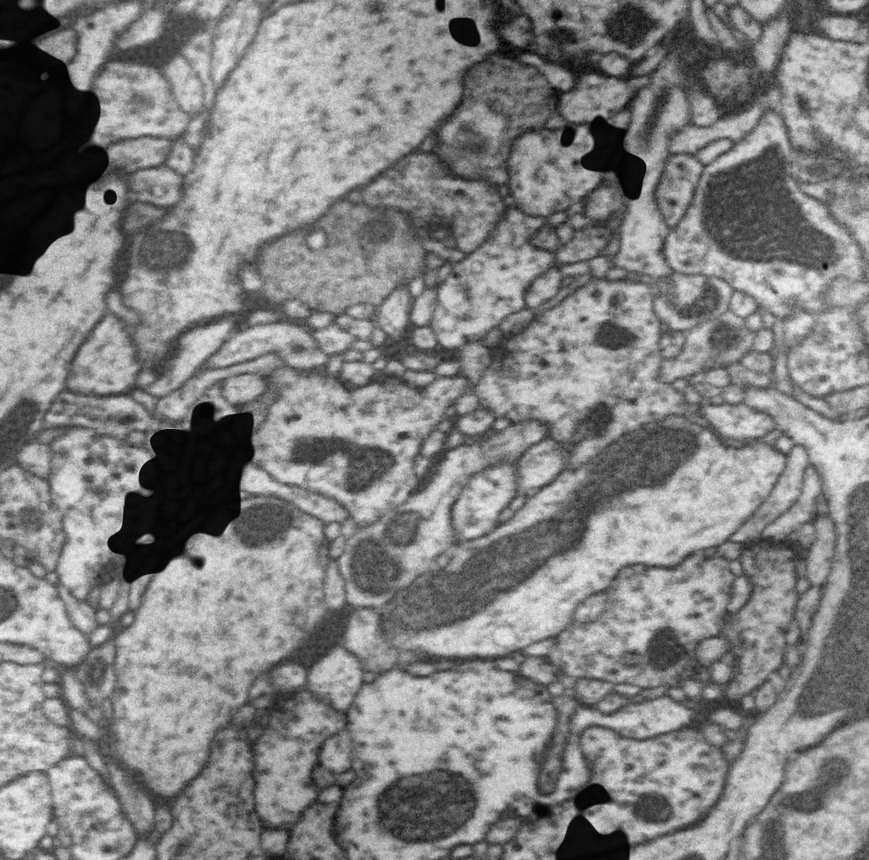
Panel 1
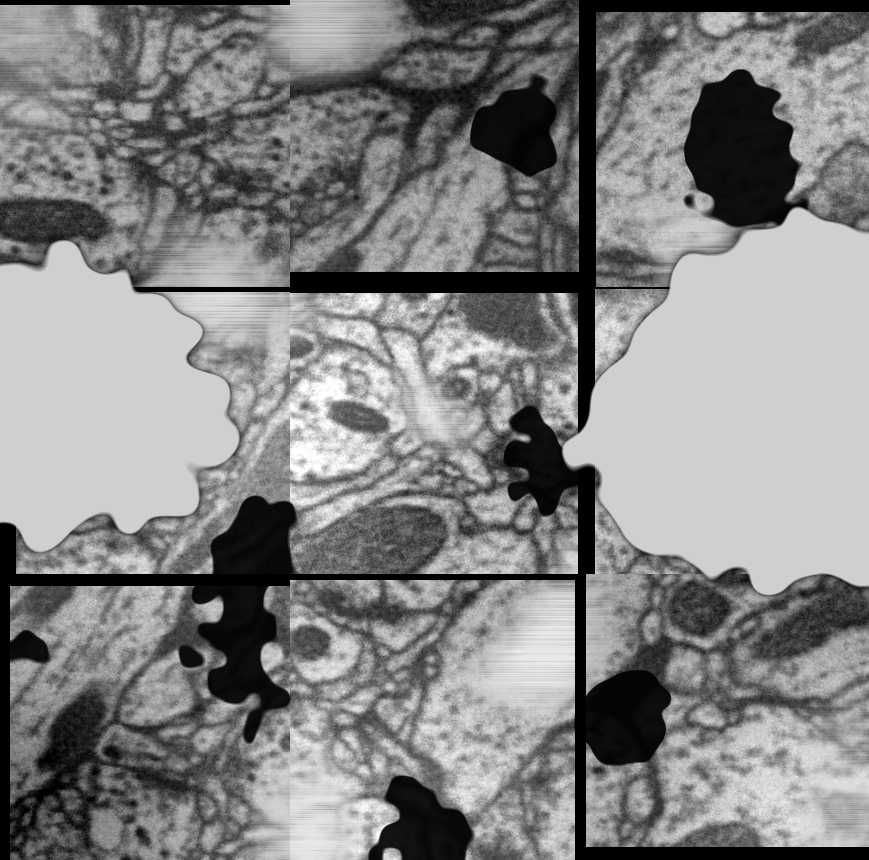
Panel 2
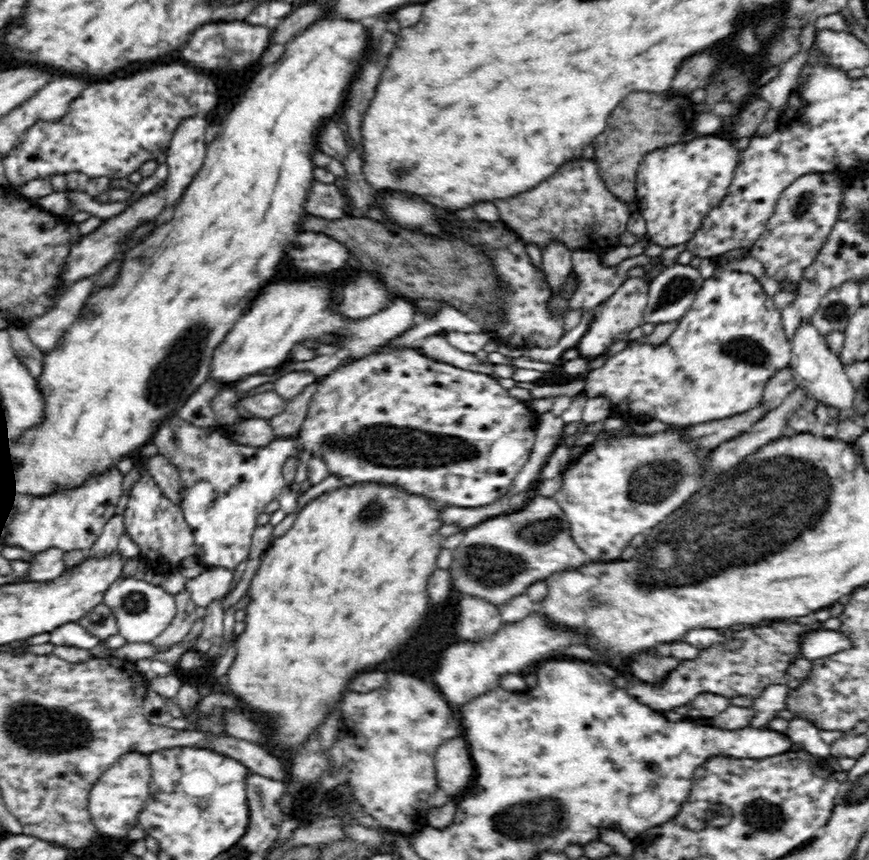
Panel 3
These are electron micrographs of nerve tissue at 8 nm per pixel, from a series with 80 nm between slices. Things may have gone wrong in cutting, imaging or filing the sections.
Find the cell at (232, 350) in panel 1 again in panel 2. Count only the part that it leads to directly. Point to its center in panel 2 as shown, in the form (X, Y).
(31, 112)

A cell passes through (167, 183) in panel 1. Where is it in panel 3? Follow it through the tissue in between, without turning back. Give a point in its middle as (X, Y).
(326, 203)

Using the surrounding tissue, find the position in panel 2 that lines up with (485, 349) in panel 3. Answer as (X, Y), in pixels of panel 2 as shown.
(81, 105)

